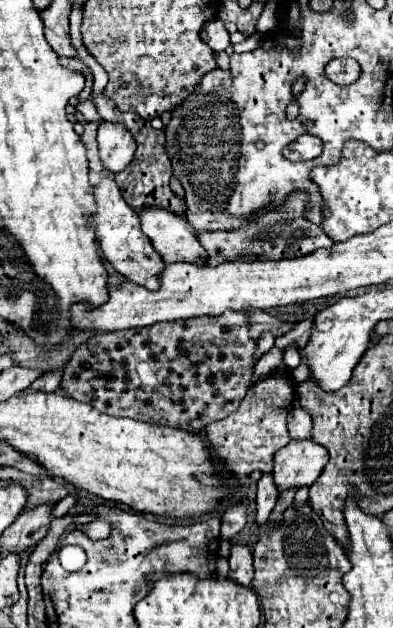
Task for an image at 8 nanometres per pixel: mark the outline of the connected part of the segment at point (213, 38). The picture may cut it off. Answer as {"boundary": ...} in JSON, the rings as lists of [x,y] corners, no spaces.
{"boundary":[[[220,18],[210,20],[204,24],[204,28],[200,30],[200,38],[214,50],[214,52],[222,52],[230,46],[230,36],[224,28],[224,22]]]}

